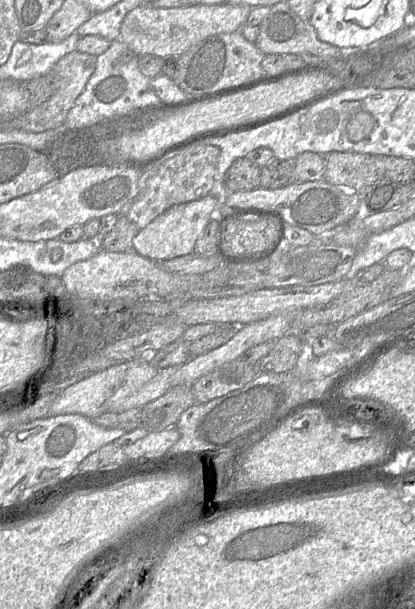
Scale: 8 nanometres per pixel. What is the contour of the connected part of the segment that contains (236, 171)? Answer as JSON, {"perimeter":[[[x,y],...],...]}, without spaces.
{"perimeter":[[[247,157],[236,159],[224,175],[228,192],[251,191],[260,187],[262,167]]]}

